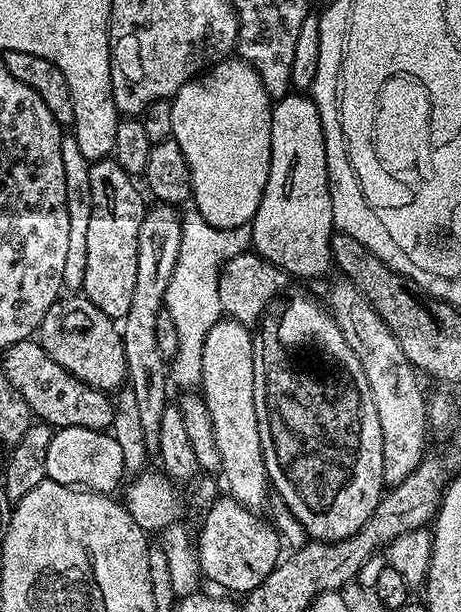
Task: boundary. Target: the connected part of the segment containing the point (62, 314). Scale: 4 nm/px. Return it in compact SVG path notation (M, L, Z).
M63 295L45 311L37 330L41 348L61 367L94 389L118 390L127 381L127 364L120 326L105 311L97 311L82 295Z

